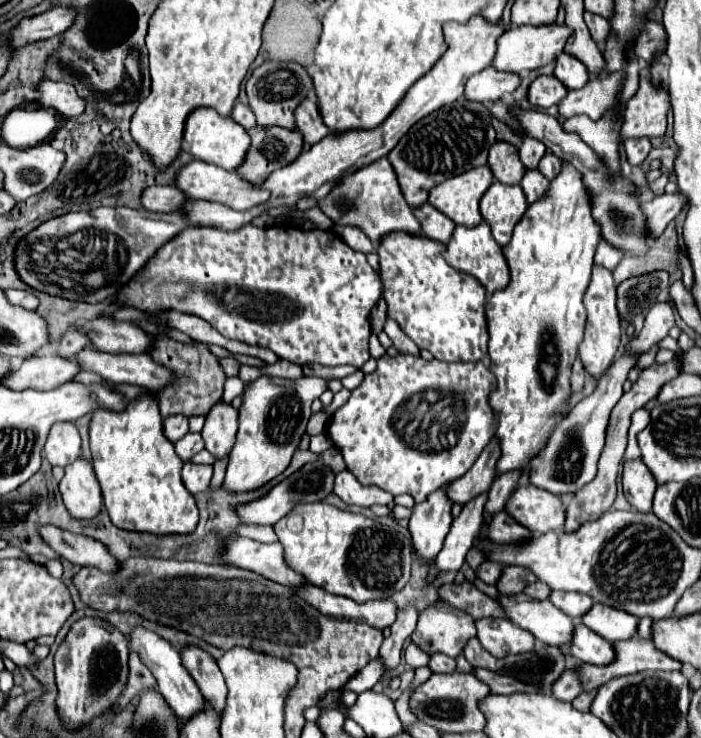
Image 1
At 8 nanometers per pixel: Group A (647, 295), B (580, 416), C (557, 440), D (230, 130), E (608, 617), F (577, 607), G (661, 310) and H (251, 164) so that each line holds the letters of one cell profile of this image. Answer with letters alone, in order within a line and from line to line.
A
B C
D
E
F
G
H

